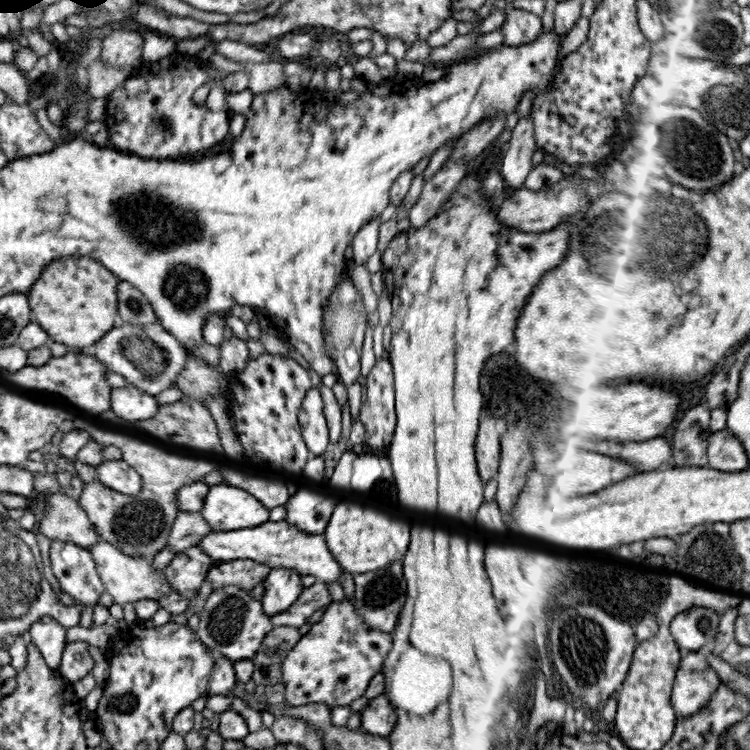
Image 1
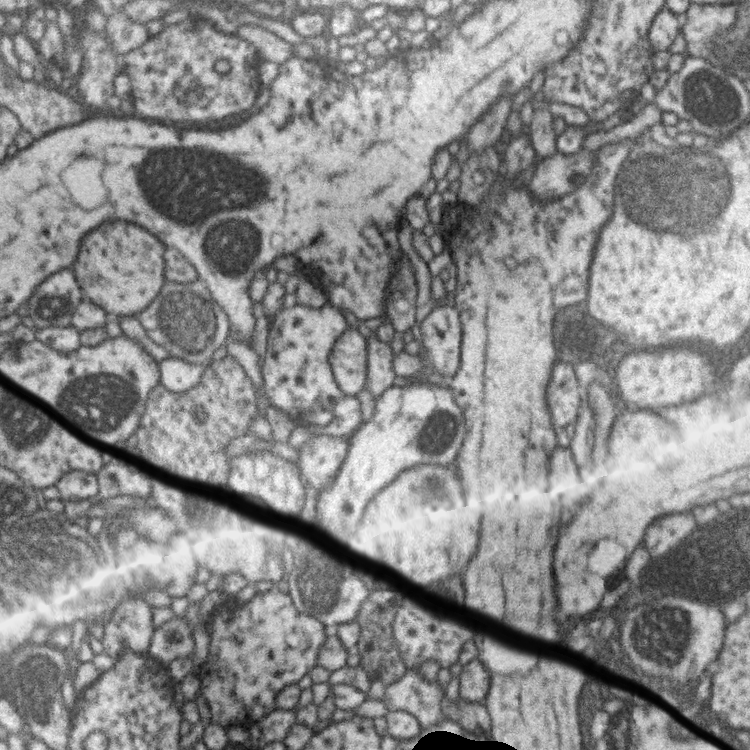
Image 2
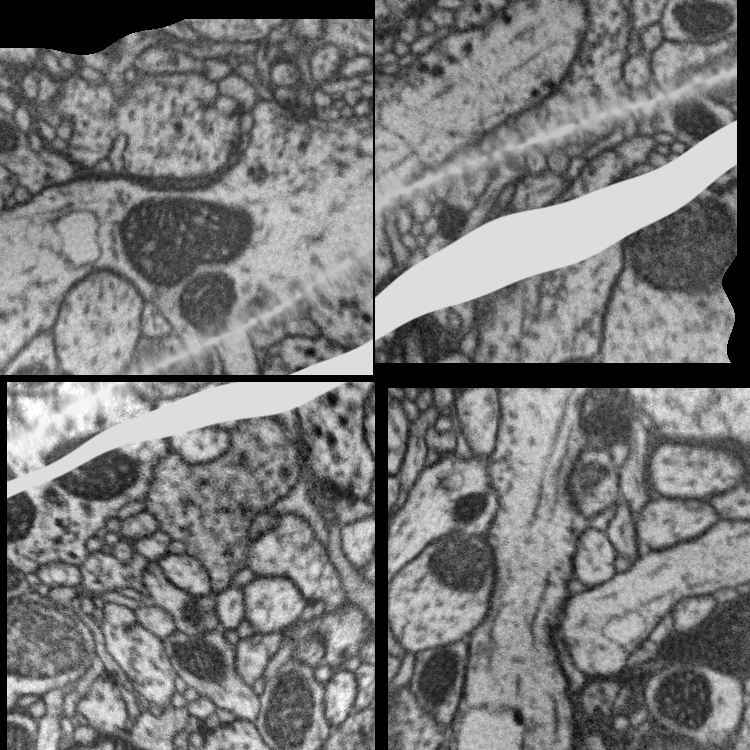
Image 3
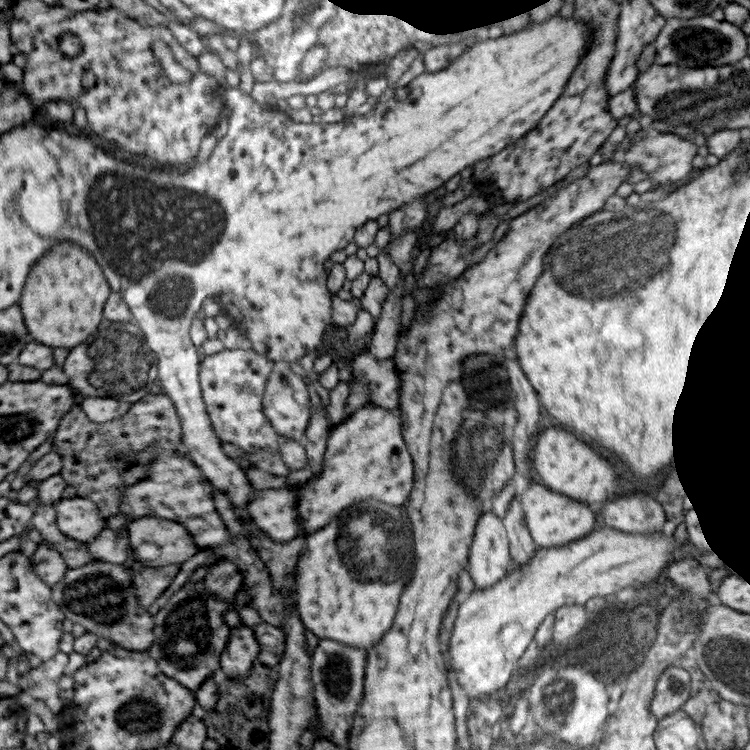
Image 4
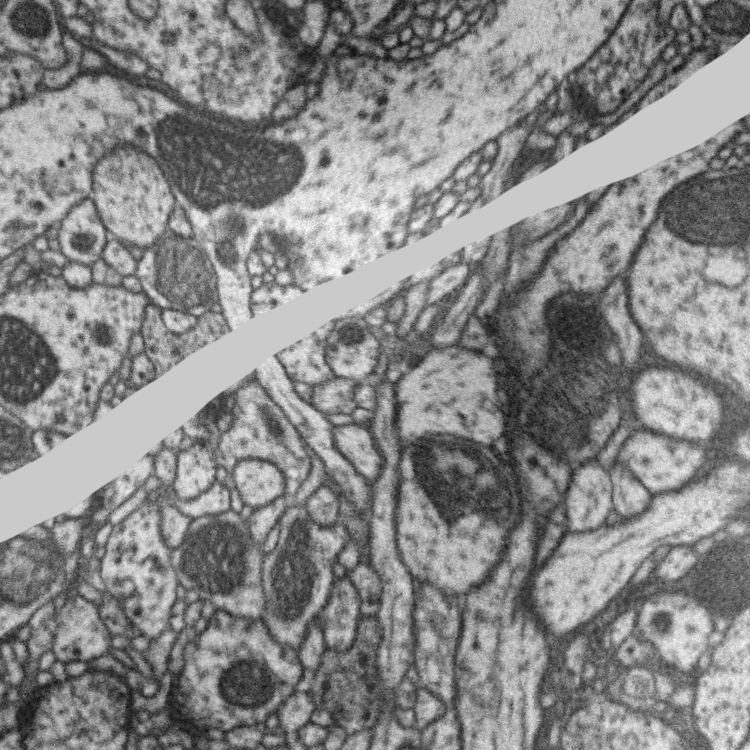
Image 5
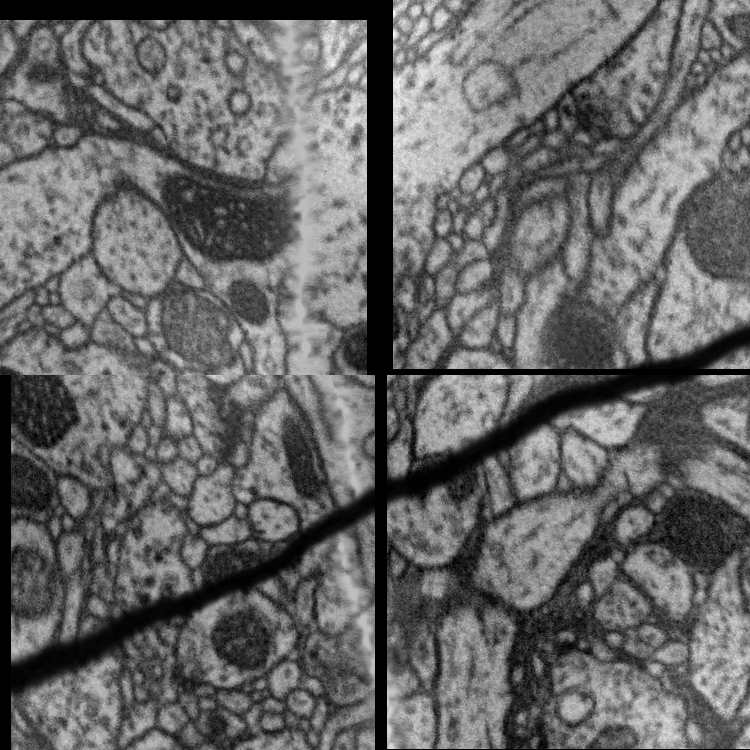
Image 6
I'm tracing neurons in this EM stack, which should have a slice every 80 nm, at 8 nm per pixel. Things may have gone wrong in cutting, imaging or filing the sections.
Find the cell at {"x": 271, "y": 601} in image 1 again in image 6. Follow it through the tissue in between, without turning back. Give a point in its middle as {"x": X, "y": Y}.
{"x": 332, "y": 601}

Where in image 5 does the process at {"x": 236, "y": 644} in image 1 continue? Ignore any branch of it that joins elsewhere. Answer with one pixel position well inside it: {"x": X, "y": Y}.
{"x": 297, "y": 579}

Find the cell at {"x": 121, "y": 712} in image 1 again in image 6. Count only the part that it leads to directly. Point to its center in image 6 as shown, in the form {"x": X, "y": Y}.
{"x": 234, "y": 634}

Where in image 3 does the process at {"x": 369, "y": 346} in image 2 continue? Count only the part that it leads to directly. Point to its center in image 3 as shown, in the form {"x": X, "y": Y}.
{"x": 415, "y": 460}

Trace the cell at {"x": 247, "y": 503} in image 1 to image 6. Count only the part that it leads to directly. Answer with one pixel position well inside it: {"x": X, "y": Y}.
{"x": 274, "y": 522}

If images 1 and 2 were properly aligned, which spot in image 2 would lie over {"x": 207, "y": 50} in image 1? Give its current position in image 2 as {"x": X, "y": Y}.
{"x": 227, "y": 22}

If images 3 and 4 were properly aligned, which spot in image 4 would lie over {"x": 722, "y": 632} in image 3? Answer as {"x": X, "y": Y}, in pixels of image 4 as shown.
{"x": 595, "y": 640}

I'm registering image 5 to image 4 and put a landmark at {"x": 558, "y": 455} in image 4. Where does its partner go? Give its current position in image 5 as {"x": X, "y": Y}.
{"x": 669, "y": 391}

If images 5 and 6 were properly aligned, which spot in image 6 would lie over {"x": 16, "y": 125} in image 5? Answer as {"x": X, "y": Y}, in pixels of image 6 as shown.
{"x": 23, "y": 177}

